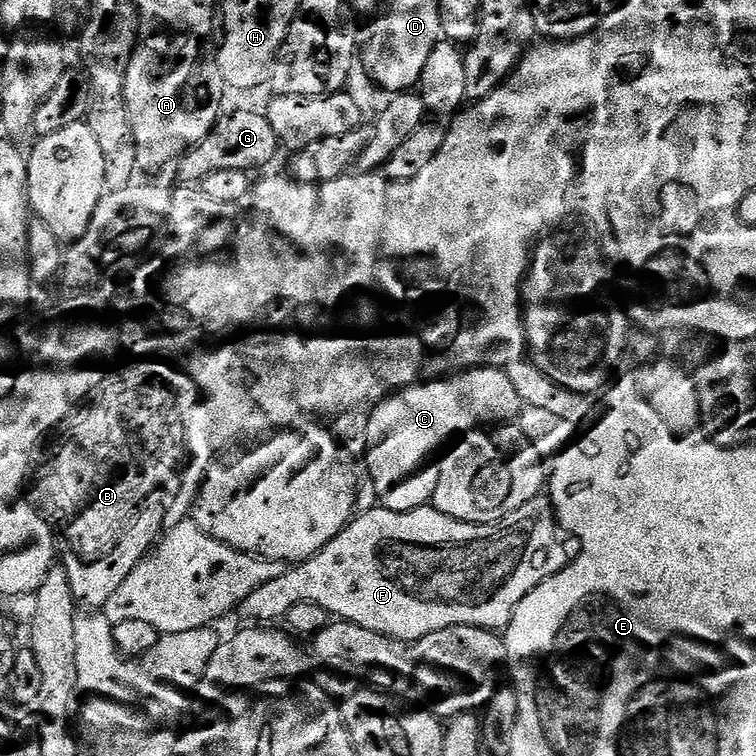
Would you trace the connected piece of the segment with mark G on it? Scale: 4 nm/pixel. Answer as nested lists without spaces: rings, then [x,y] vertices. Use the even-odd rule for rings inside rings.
[[[236,112],[232,117],[225,119],[217,128],[209,134],[203,143],[196,145],[187,155],[180,157],[181,181],[203,182],[210,174],[218,170],[242,170],[243,172],[255,173],[259,164],[268,160],[268,155],[278,148],[280,139],[274,134],[274,126],[270,126],[267,115],[260,112]]]

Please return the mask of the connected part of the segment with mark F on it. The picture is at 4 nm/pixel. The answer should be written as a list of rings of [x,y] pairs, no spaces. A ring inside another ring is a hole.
[[[544,494],[535,496],[530,502],[526,502],[526,506],[522,506],[513,516],[500,521],[499,524],[467,524],[442,514],[434,506],[416,508],[413,512],[395,512],[389,508],[377,506],[371,508],[369,512],[360,512],[318,555],[312,556],[302,564],[289,567],[274,582],[268,582],[266,586],[254,590],[254,594],[250,594],[250,598],[246,598],[240,603],[238,612],[239,615],[242,614],[248,619],[245,621],[268,626],[273,623],[271,620],[283,621],[290,614],[290,610],[294,610],[294,606],[298,606],[302,602],[310,602],[322,606],[322,610],[326,610],[329,617],[336,620],[348,620],[366,630],[374,630],[378,634],[386,634],[390,638],[405,642],[419,642],[422,638],[426,638],[426,634],[434,634],[438,630],[446,630],[454,626],[504,630],[512,621],[514,610],[524,598],[529,596],[542,582],[546,582],[546,578],[556,576],[562,569],[568,567],[570,563],[568,543],[570,543],[570,537],[556,521],[556,510],[552,507],[551,499]]]

